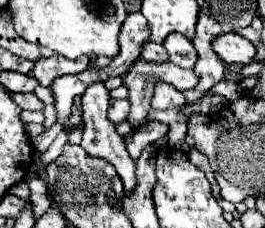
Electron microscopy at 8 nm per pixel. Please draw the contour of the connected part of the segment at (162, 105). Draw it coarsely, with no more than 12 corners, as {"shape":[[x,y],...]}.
{"shape":[[157,82],[151,106],[167,110],[183,106],[185,96],[165,82]]}

